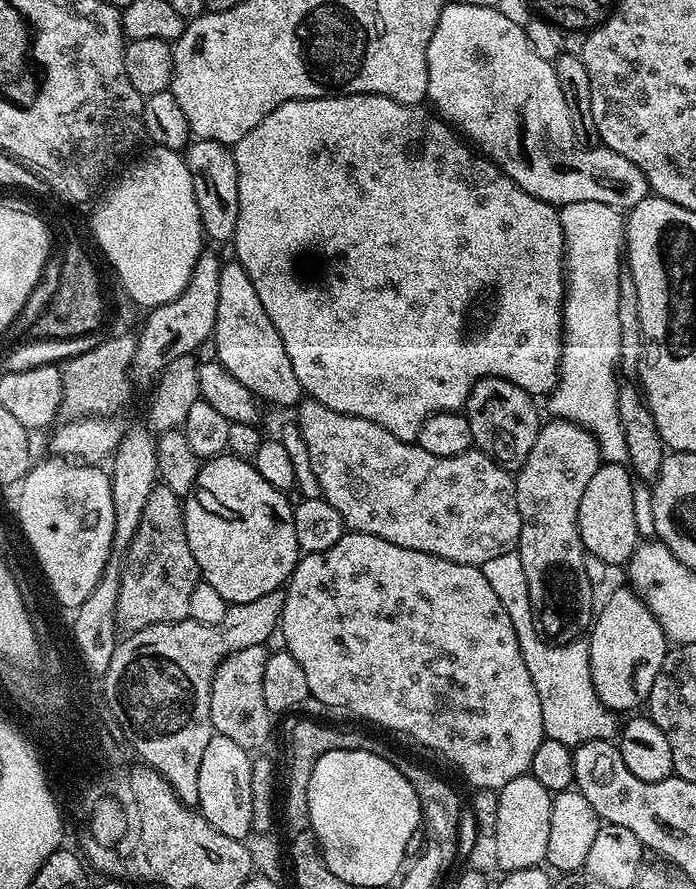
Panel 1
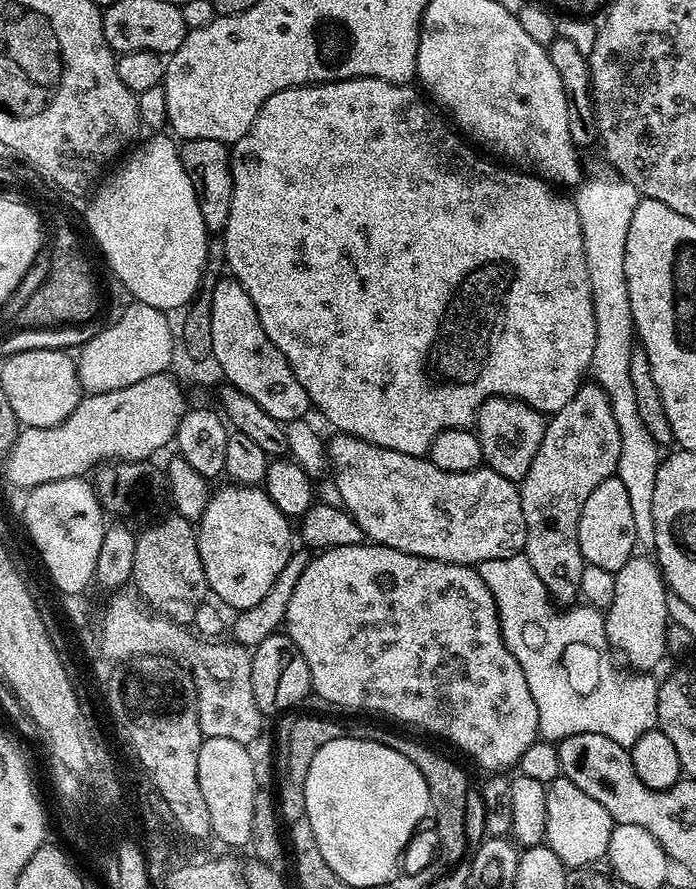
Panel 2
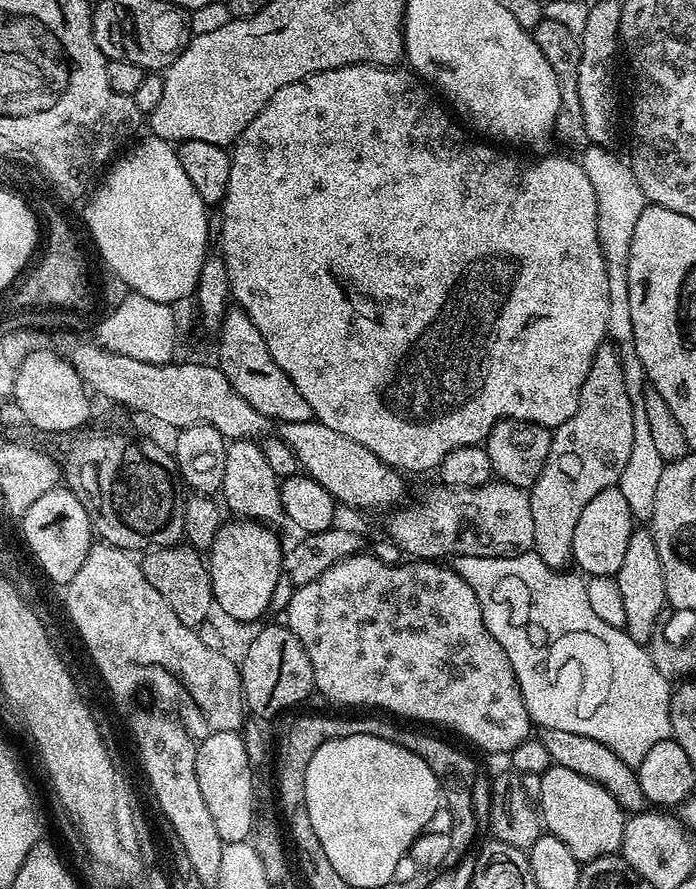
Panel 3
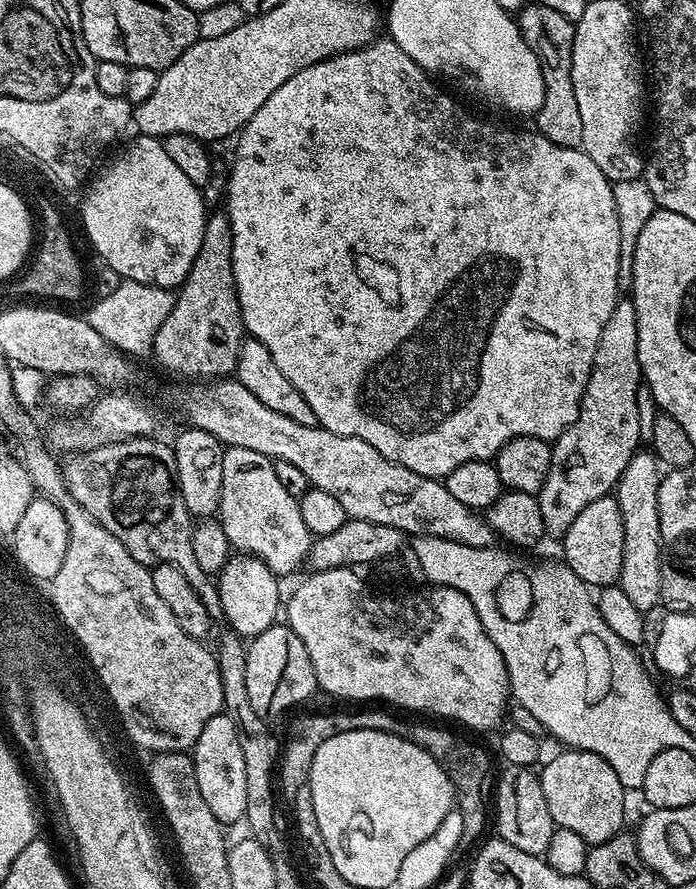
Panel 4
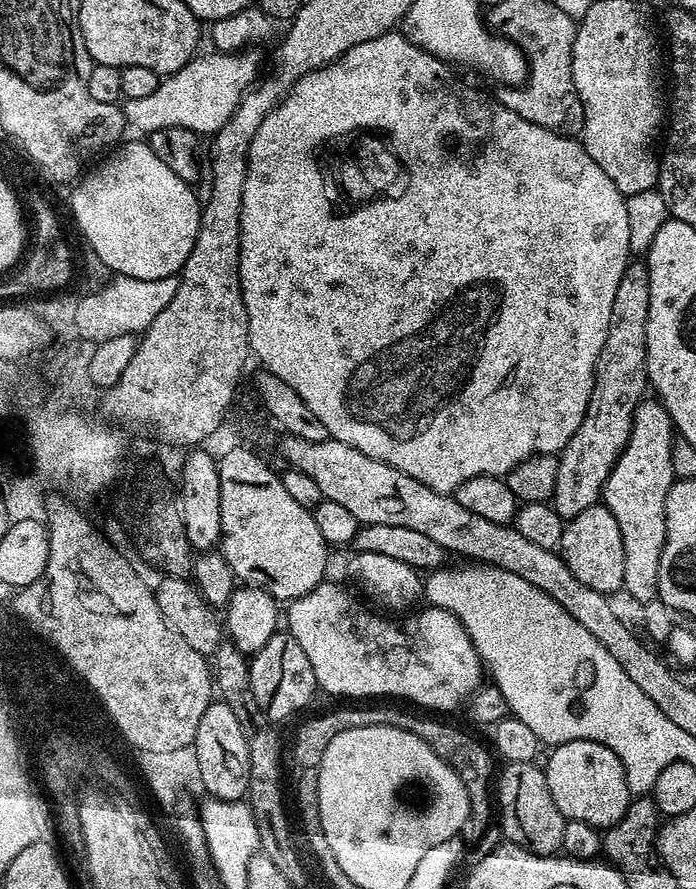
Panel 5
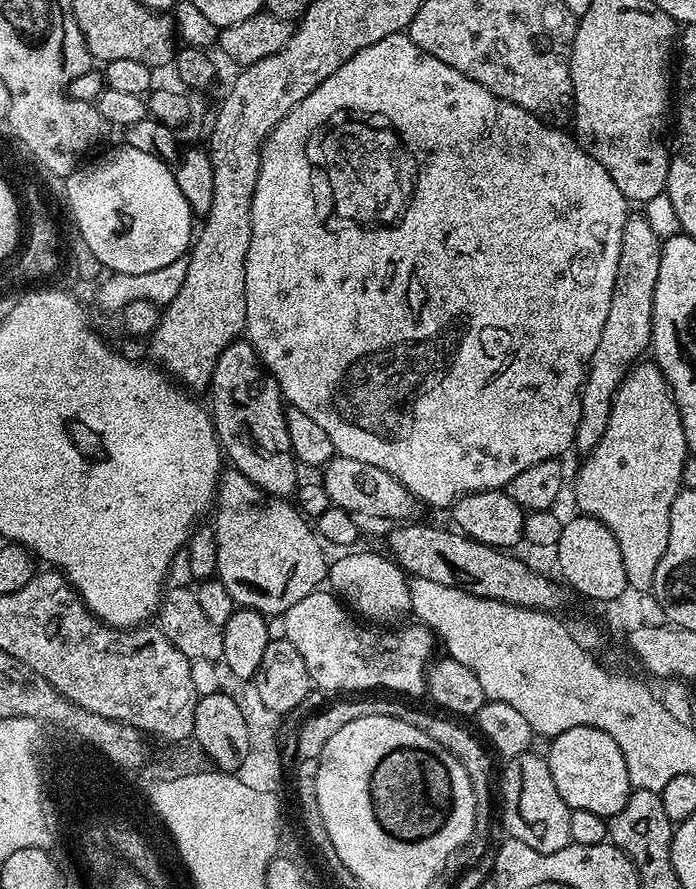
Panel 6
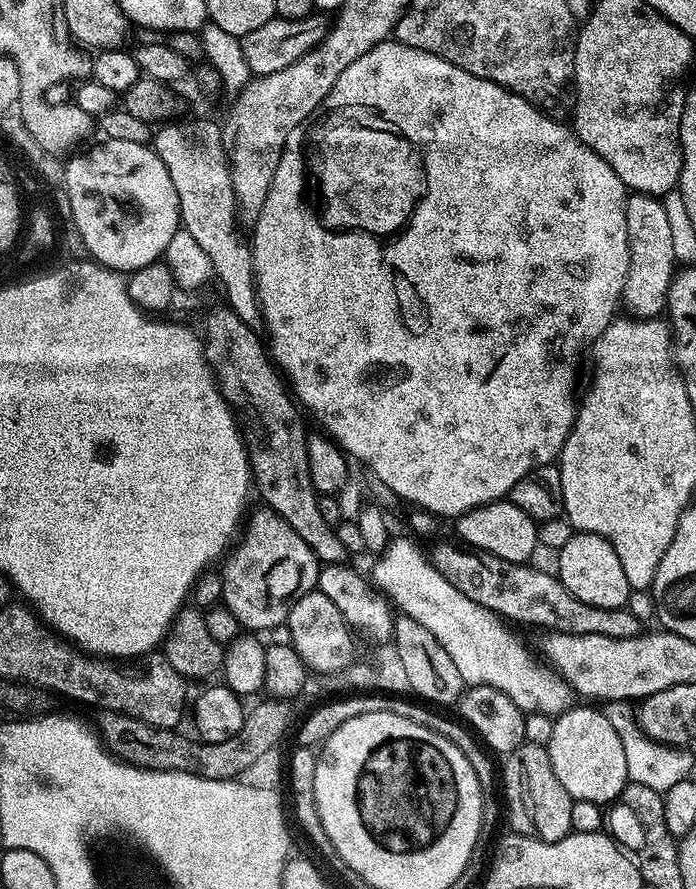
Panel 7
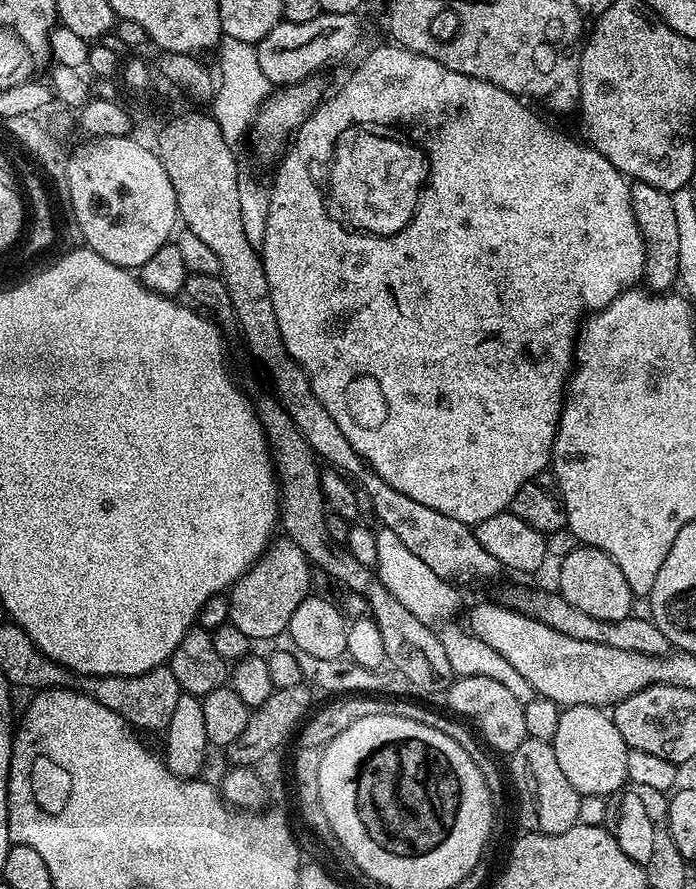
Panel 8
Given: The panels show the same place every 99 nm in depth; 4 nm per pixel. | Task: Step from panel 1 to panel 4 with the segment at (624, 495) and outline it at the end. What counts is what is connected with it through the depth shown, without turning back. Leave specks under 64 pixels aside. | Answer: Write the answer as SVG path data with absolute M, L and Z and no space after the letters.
M609 494L590 502L562 538L564 544L563 563L567 564L584 584L601 590L608 585L615 585L622 570L622 542L624 541L624 523L622 510L618 510L615 495Z

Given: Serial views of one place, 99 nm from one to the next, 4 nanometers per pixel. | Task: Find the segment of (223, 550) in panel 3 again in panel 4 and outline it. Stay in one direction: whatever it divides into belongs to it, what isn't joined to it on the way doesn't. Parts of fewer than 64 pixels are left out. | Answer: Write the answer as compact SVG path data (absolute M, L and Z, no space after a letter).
M233 554L228 557L226 566L218 574L220 597L224 620L233 633L241 638L251 638L262 634L262 630L272 627L277 623L282 612L282 596L280 600L280 584L275 572L258 558Z

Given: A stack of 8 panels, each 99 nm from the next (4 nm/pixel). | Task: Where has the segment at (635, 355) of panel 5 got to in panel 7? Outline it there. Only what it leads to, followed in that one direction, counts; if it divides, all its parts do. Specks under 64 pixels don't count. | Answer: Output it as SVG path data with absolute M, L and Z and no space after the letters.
M632 192L626 199L626 234L630 246L630 266L624 283L623 307L636 320L651 320L665 311L672 277L678 271L678 261L666 219L664 201L659 196Z

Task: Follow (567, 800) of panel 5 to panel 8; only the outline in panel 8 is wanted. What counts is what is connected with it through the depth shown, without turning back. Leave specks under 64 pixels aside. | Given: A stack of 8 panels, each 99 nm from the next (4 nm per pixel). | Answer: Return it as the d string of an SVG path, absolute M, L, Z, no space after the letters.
M579 704L573 708L564 708L558 718L558 734L551 740L554 758L558 758L558 767L566 774L570 786L581 796L611 797L625 787L628 780L627 742L618 734L611 715L603 707L595 704Z

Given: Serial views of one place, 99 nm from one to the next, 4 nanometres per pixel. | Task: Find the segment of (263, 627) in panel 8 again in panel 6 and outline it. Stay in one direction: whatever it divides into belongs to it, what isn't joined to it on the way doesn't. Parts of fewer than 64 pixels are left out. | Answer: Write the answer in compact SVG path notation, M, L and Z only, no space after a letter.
M224 470L216 486L214 516L215 512L214 531L218 546L216 576L222 586L226 586L226 594L230 594L232 601L239 607L258 610L269 618L280 618L290 610L290 606L294 606L294 602L302 602L306 594L317 591L325 583L330 565L329 557L324 557L325 545L295 503L268 495L254 482L250 482L246 474Z

